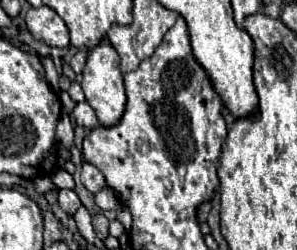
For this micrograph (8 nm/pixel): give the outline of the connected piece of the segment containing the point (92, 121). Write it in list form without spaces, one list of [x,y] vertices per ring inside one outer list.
[[[79,102],[79,104],[75,104],[73,114],[75,114],[75,120],[77,120],[79,126],[95,128],[95,126],[99,124],[99,120],[97,120],[97,116],[95,116],[95,110],[93,110],[87,102]]]

